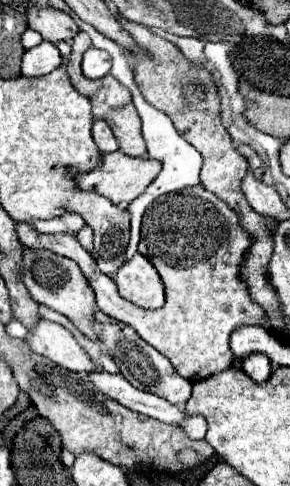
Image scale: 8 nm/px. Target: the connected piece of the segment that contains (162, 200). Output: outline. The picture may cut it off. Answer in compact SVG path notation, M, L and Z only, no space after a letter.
M204 186L160 196L144 214L138 252L156 266L164 284L166 303L160 310L142 310L124 300L118 294L114 280L100 272L92 254L86 252L74 236L40 234L26 222L18 222L16 232L26 248L44 248L74 260L90 282L98 308L132 326L150 346L164 354L186 380L204 380L230 368L234 362L228 344L230 334L238 326L262 326L266 320L264 308L252 302L248 286L240 278L240 264L252 246L252 236L238 222L238 214Z

